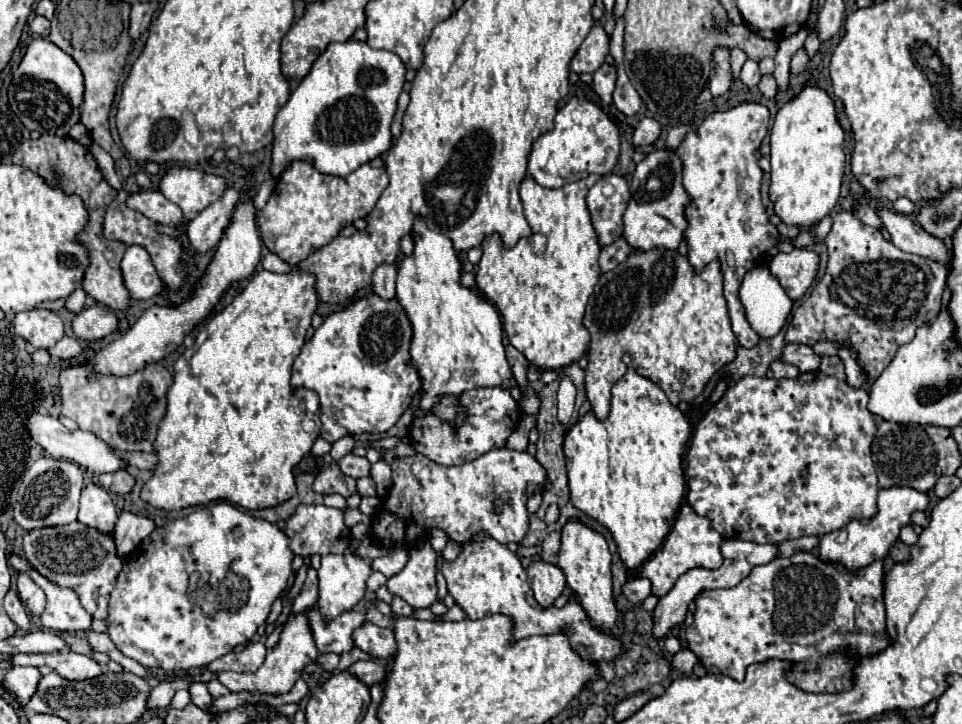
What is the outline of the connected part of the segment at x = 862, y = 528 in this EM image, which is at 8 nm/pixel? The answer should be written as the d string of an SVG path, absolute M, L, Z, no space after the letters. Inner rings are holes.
M891 487L879 491L879 511L871 519L855 519L849 525L845 525L839 531L827 533L819 539L817 545L817 557L825 563L839 563L851 571L857 571L865 565L869 565L873 559L885 559L889 553L889 547L899 537L899 527L911 523L913 511L925 511L929 503L929 497L921 491L915 491L911 487Z

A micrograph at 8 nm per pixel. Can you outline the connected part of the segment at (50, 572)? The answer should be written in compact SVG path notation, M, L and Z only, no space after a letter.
M79 521L55 527L31 529L23 537L23 551L27 561L47 579L57 581L61 587L71 587L81 597L83 607L93 619L107 619L109 595L115 587L119 571L125 567L127 557L117 555L113 533L101 533Z

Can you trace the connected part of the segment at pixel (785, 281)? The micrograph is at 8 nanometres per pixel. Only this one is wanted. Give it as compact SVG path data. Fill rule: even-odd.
M793 249L791 253L777 253L769 263L769 271L773 277L779 279L781 287L791 299L801 299L817 277L817 265L819 265L817 253L813 253L811 249Z

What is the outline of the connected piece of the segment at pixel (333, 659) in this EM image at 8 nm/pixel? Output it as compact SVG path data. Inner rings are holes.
M327 653L320 655L319 658L317 659L319 661L319 664L321 666L324 666L324 670L327 672L332 672L335 670L338 666L339 663L339 655L335 653Z

